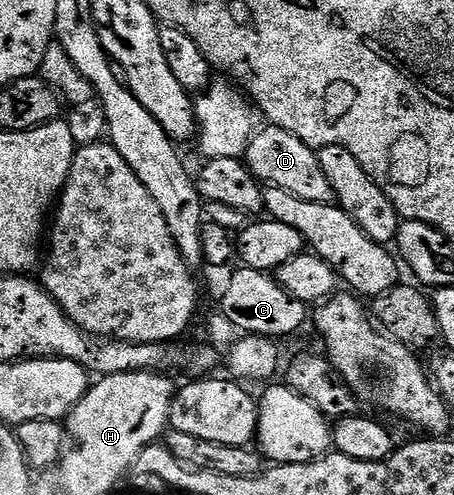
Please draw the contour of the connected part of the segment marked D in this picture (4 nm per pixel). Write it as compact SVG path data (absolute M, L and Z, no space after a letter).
M277 126L269 127L259 127L250 139L250 145L246 147L244 163L250 173L259 182L265 182L271 188L288 190L288 194L296 194L296 198L304 202L335 203L332 186L329 185L324 170L320 170L317 151L309 148L296 134Z

